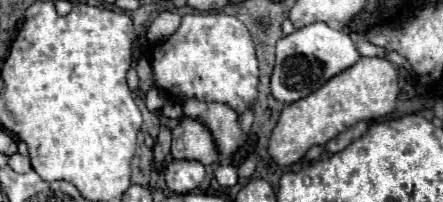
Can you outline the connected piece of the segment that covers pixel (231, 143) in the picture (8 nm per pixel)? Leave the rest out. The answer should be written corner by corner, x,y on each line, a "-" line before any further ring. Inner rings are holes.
188,98
184,104
184,116
200,118
208,130
212,132
220,154
232,154
244,140
244,132
240,126
240,114
228,104
220,102
204,102
198,98

